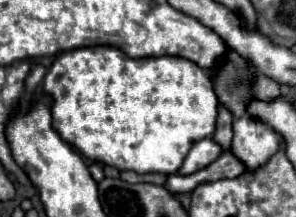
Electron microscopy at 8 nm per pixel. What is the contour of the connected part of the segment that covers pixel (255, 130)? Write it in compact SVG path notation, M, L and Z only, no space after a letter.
M242 116L234 120L234 138L230 152L244 162L246 172L256 170L268 162L276 152L280 150L280 140L272 128L268 128L264 122Z

